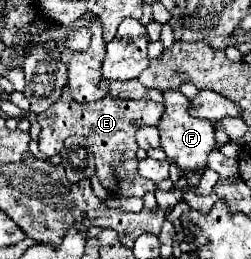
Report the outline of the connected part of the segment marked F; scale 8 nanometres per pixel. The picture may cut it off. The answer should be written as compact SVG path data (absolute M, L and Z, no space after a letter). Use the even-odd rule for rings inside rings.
M165 92L165 112L163 118L159 122L159 134L161 134L161 148L165 150L167 158L177 164L177 168L181 172L203 172L207 168L207 158L209 154L217 148L217 140L215 140L215 128L211 122L203 120L203 118L195 118L189 114L189 106L191 102L181 94L181 92Z

